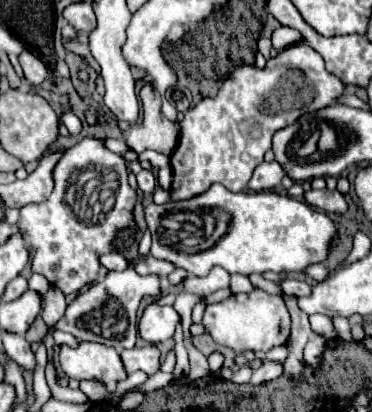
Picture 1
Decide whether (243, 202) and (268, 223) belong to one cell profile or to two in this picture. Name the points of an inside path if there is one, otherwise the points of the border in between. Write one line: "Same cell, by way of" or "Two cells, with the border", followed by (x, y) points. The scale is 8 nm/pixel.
Same cell, by way of (255, 213)

